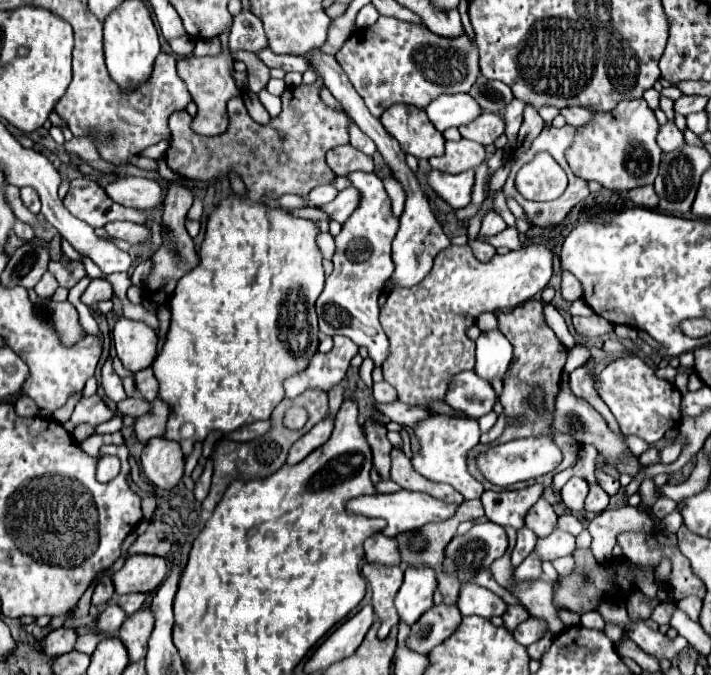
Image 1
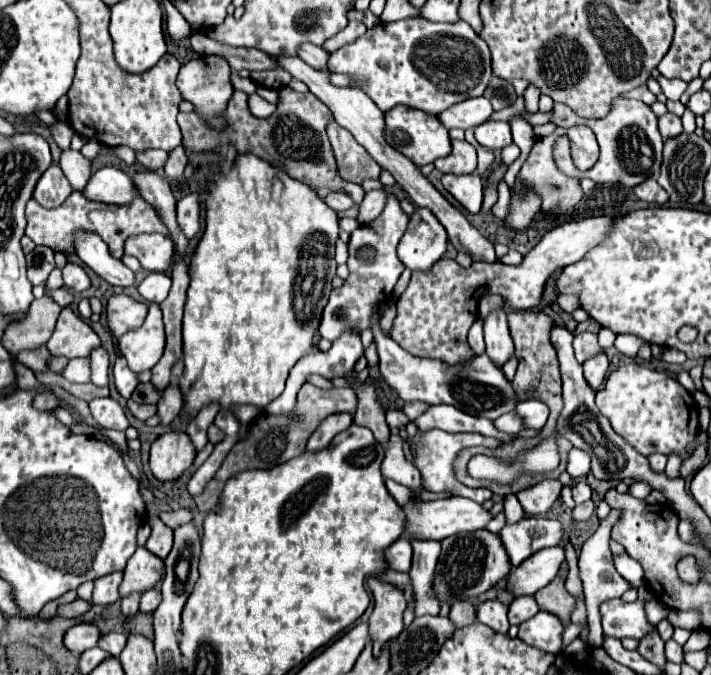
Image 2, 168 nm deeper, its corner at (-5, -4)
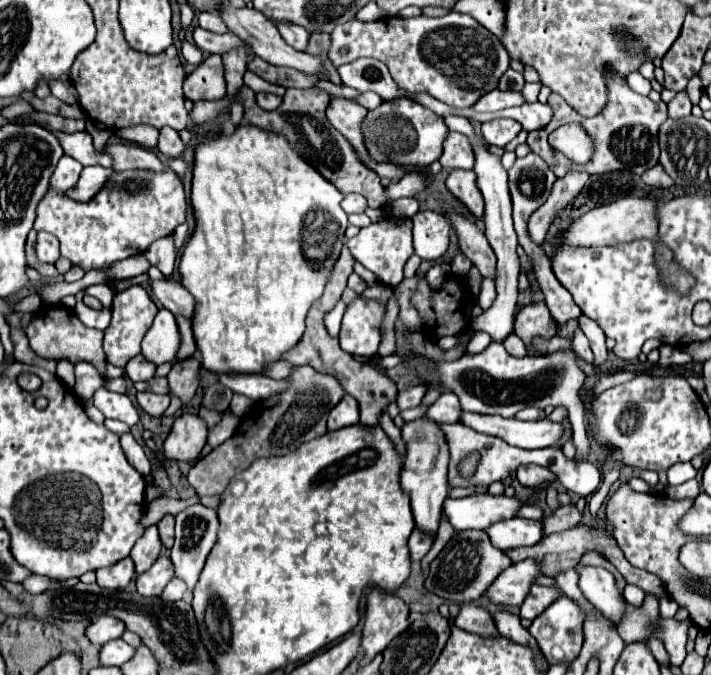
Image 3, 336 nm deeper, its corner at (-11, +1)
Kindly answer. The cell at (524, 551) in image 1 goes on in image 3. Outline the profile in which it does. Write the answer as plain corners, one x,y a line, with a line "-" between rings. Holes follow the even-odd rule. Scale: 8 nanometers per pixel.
511,518
497,522
485,530
491,538
491,544
499,550
511,550
519,546
533,546
543,538
543,526
539,520

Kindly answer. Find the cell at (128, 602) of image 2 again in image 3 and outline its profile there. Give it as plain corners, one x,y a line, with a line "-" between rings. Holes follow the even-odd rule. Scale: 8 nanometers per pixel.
159,556
147,572
137,576
137,592
143,596
159,596
173,576
175,566
171,566
169,556

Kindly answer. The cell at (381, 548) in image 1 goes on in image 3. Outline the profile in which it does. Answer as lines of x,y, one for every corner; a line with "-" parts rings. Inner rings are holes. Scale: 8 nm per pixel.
413,530
411,538
409,538
409,552
411,552
411,560
419,562
433,546
433,538
427,538
427,534
419,534
419,530

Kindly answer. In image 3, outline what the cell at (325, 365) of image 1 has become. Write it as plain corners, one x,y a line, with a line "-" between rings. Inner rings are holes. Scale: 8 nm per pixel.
357,296
353,302
347,304
339,340
343,340
343,350
353,354
353,356
367,356
373,358
377,354
379,342
381,342
381,322
385,316
385,304
379,300
367,300
363,296

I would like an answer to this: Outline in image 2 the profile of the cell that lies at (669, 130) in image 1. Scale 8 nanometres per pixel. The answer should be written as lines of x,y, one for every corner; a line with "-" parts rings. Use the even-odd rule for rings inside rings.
671,113
659,117
659,133
661,133
663,139
673,139
673,137
681,135
681,131
683,131
683,127
681,127
679,117
675,117

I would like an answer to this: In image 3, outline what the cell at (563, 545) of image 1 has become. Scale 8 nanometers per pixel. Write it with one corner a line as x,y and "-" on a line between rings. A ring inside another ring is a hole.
535,560
513,564
495,578
495,582
485,592
485,598
493,604
521,606
525,596
529,594
535,576
539,574
539,564

